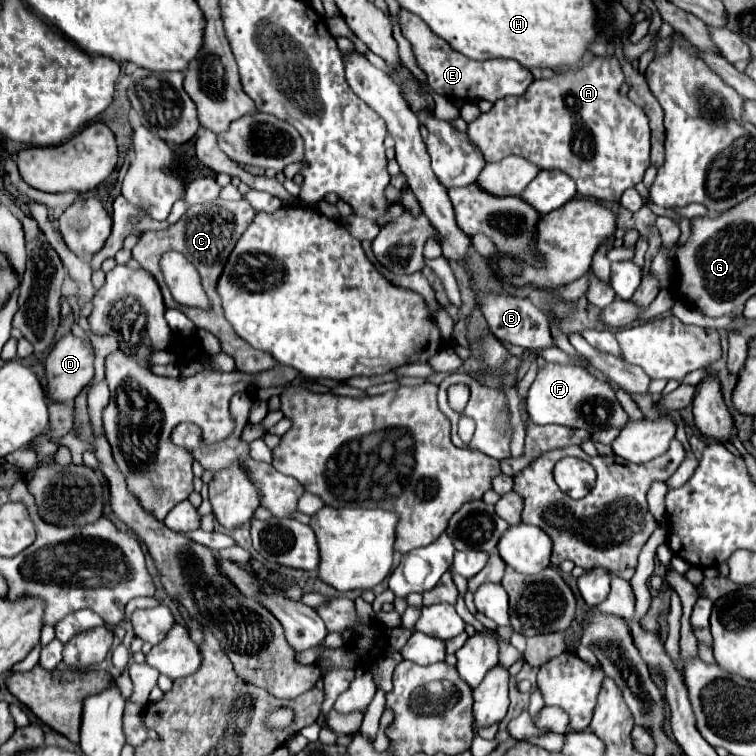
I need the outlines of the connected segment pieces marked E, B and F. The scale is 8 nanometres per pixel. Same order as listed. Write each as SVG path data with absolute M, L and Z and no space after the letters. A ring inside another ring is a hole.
M399 8L399 24L403 36L411 42L413 56L417 60L417 66L425 72L429 86L445 96L445 98L457 98L457 100L489 100L495 102L505 96L521 96L527 86L533 82L533 74L525 70L515 60L471 60L459 52L455 52L443 38L431 32L431 28L411 14L405 8Z
M487 294L487 296L483 296L483 314L489 322L491 332L499 340L507 340L511 344L517 344L517 346L523 346L529 350L553 346L545 314L539 308L535 308L529 300L513 298L513 296L505 296L505 294Z
M547 364L537 372L527 394L527 412L535 424L559 424L567 428L585 428L591 434L607 428L623 428L629 420L607 382L597 380L581 366Z

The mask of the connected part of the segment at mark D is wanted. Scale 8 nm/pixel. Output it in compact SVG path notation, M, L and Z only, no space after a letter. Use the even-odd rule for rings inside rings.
M67 334L43 360L47 396L73 402L85 384L93 378L93 350L81 338Z

